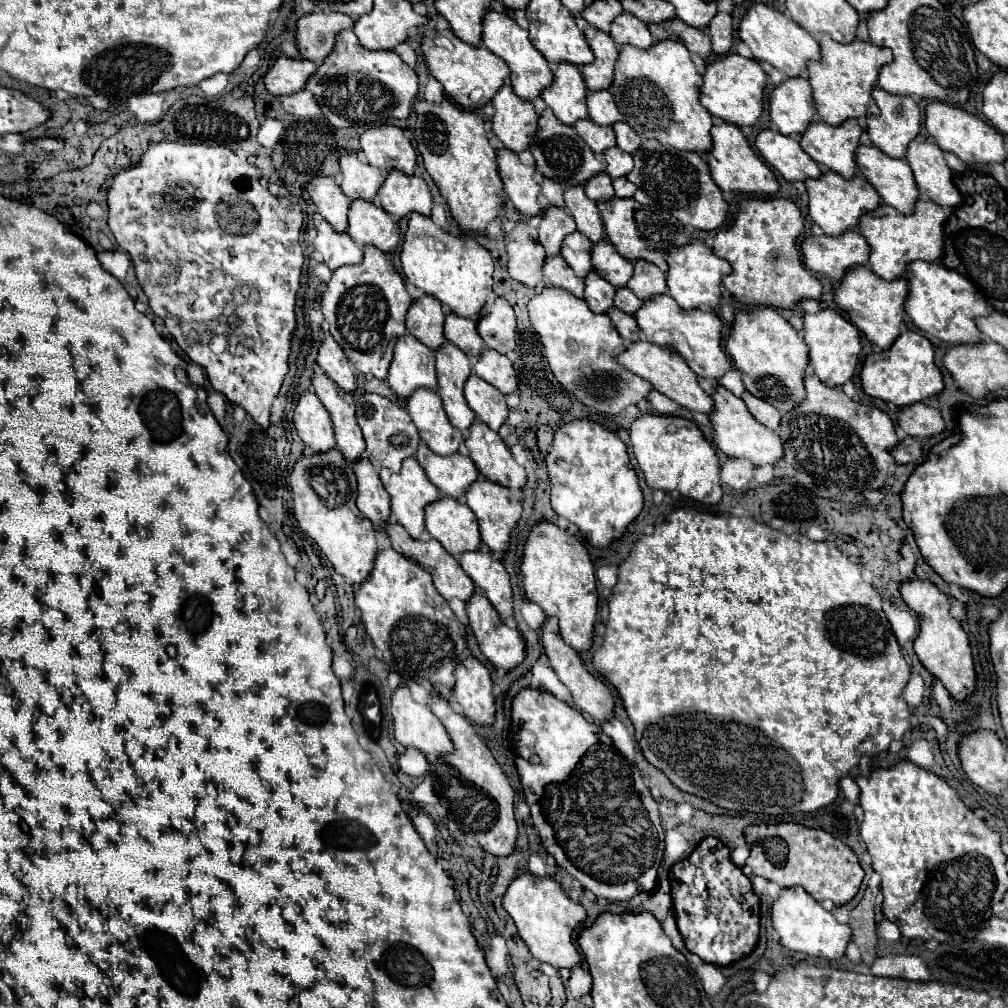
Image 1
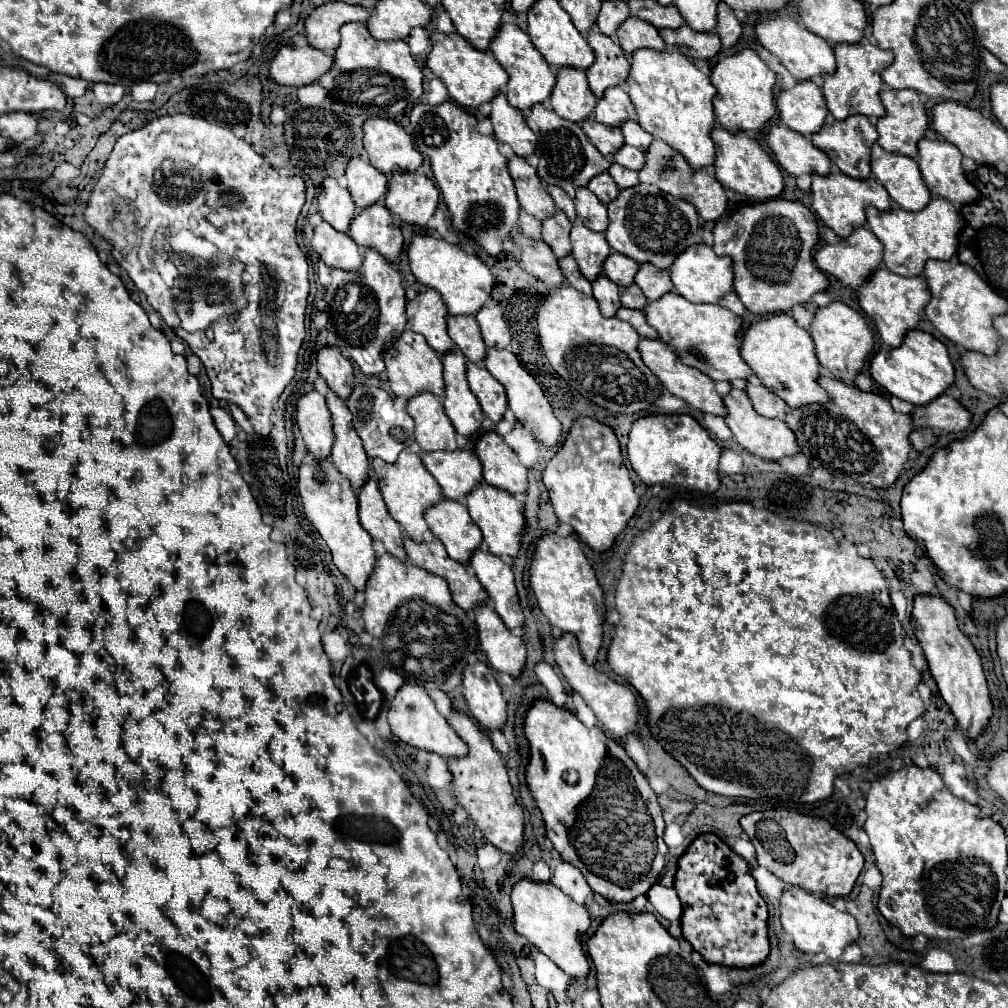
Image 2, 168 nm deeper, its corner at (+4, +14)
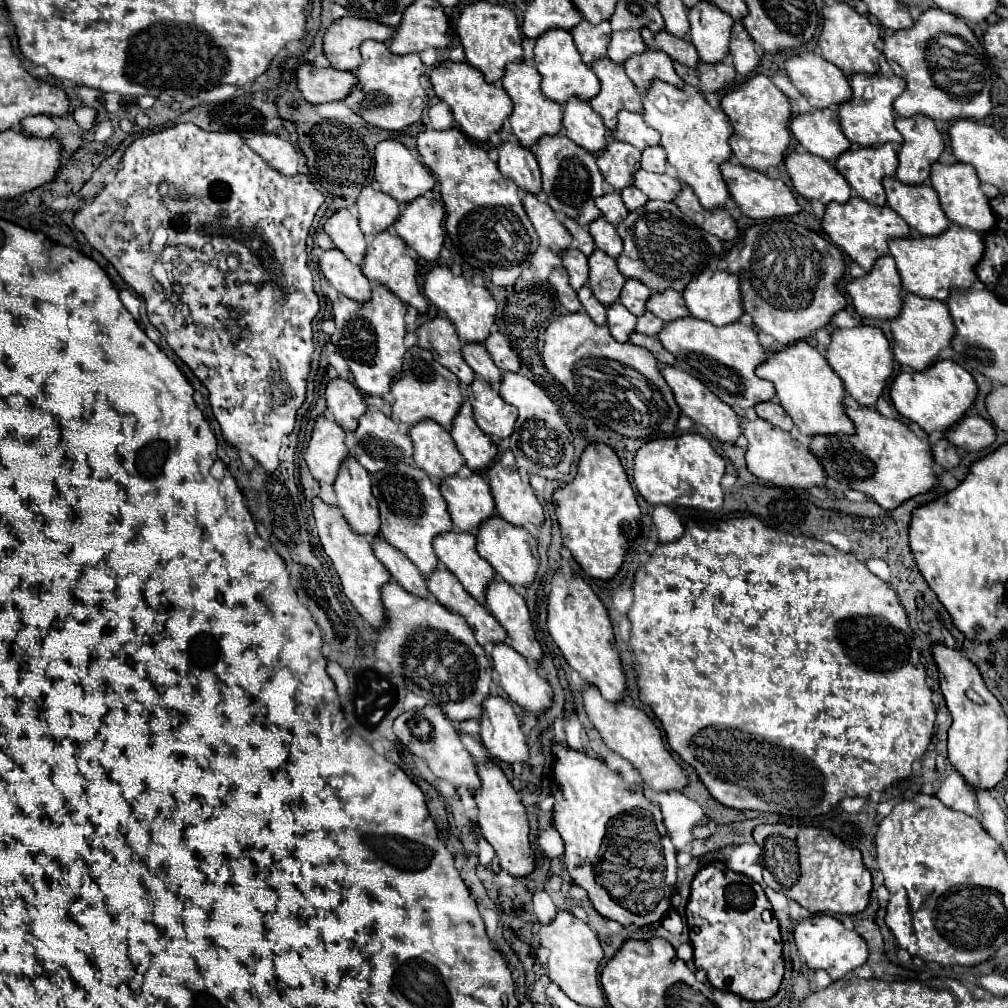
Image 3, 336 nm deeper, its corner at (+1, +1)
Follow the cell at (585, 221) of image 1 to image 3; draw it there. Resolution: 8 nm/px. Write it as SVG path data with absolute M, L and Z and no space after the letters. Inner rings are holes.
M603 217L595 219L595 221L589 225L589 235L593 237L597 249L605 251L605 253L611 255L611 257L619 257L619 253L621 253L621 249L623 249L623 243L619 241L619 235L617 235L615 227L613 227L609 221L605 221Z

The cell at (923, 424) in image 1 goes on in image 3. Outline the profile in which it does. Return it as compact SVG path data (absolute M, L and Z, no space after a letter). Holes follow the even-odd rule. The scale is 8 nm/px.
M965 415L957 425L945 431L945 439L957 449L981 451L995 441L995 429L981 415Z

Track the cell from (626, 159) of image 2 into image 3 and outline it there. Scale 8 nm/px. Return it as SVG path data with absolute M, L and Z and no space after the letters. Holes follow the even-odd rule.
M637 169L635 177L633 177L633 185L643 191L649 199L663 199L663 201L671 201L675 195L675 191L681 189L681 181L669 175L661 175L661 173L651 173L645 169Z

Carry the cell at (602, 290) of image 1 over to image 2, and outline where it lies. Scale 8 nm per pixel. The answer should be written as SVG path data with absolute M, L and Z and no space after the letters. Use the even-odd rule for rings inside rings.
M600 276L596 282L592 282L592 290L594 290L594 298L600 304L600 310L606 318L616 316L620 304L620 288L616 284L612 284L612 280L608 280L606 276Z

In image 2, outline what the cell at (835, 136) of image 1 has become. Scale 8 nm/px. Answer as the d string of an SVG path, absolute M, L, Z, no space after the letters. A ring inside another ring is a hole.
M850 116L842 122L824 124L824 128L812 136L812 142L828 154L828 158L842 174L848 174L850 178L858 180L870 178L870 152L876 140L878 140L876 126L866 116Z

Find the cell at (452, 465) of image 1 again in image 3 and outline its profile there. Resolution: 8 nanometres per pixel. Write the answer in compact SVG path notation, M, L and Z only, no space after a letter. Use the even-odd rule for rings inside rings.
M471 473L469 477L445 477L439 489L447 501L453 525L459 527L459 531L473 531L481 521L493 515L491 489L479 473Z

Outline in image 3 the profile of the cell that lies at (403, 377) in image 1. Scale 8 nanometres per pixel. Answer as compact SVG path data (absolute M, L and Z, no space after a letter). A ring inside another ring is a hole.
M421 347L407 349L407 353L403 357L401 377L393 383L391 395L395 399L393 401L393 417L397 421L405 423L407 427L413 427L415 423L419 423L423 419L433 419L439 425L443 425L445 429L451 429L453 417L463 401L463 391L459 387L459 379L449 369L439 365L437 361L433 365L431 353L427 353Z

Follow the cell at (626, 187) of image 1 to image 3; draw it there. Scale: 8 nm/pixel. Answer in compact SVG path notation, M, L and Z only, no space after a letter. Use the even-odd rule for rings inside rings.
M627 187L627 189L621 189L621 197L623 197L623 203L625 207L631 211L631 209L637 209L639 205L645 205L649 199L645 193L641 193L639 189L635 187Z

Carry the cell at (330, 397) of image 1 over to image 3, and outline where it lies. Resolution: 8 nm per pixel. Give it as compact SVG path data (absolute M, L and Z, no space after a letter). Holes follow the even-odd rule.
M353 455L345 457L341 463L333 487L337 493L337 505L349 525L361 535L377 535L379 511L377 499L371 491L371 479L367 469L363 469Z

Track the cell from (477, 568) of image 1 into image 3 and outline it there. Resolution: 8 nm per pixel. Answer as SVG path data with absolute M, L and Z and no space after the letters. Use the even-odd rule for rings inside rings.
M493 579L485 591L485 605L507 631L509 643L527 661L541 659L541 645L535 639L525 599L503 579Z

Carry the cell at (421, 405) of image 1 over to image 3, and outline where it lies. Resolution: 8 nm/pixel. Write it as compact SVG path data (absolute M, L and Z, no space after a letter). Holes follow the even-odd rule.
M423 419L411 427L409 435L415 447L415 465L423 469L429 477L443 479L447 475L459 473L459 469L465 465L449 431L439 427L439 423Z

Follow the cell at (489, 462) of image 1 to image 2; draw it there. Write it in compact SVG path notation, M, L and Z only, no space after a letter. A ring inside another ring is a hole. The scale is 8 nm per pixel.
M486 432L476 440L476 454L482 462L484 480L490 486L506 490L508 494L526 494L528 470L496 432Z

